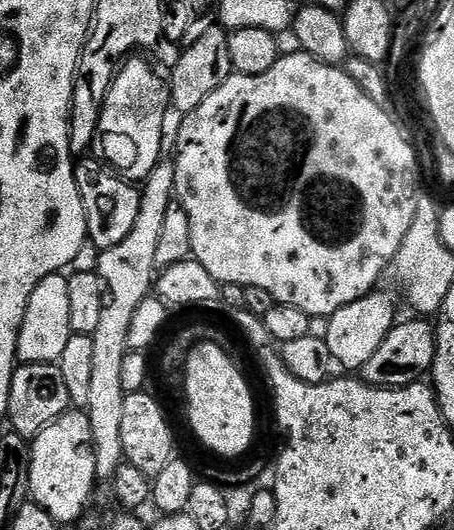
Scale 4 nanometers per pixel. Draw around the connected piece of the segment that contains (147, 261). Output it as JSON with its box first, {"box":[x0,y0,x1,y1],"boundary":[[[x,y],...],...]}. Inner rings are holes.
{"box":[87,160,175,480],"boundary":[[[162,160],[150,172],[141,190],[141,211],[135,228],[127,232],[127,240],[115,244],[115,248],[100,251],[97,256],[96,273],[107,287],[108,301],[103,308],[103,317],[99,319],[99,328],[91,335],[95,344],[93,357],[93,378],[91,379],[91,400],[87,413],[91,420],[91,436],[95,448],[95,468],[101,480],[111,480],[117,475],[117,469],[125,462],[123,452],[123,404],[126,394],[123,392],[122,369],[125,355],[130,353],[129,333],[131,320],[139,309],[139,304],[150,297],[158,273],[155,264],[155,252],[159,248],[159,236],[163,229],[163,220],[167,217],[167,208],[175,201],[175,165],[172,161]]]}

